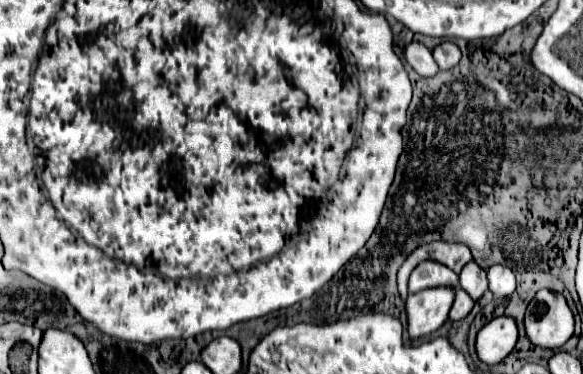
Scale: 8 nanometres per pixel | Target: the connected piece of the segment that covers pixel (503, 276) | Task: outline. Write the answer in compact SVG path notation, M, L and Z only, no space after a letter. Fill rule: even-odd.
M495 264L487 270L487 282L489 282L489 290L495 296L511 296L515 292L515 274L509 266L501 266Z

